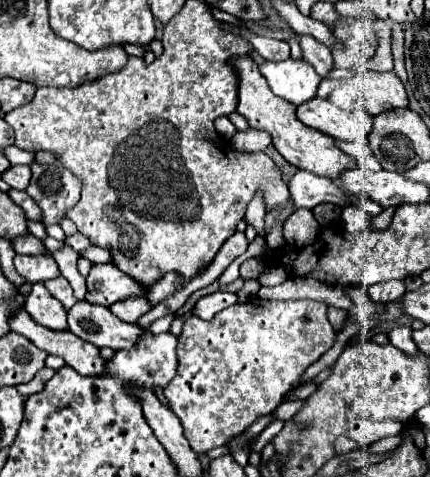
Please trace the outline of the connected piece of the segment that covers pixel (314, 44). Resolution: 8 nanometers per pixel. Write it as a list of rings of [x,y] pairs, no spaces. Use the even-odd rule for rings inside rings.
[[[310,35],[300,37],[300,47],[302,47],[304,59],[308,59],[308,63],[312,63],[316,73],[320,77],[326,77],[326,73],[332,69],[332,53],[330,53],[330,49],[324,47],[324,43],[320,43],[318,39],[312,39]]]

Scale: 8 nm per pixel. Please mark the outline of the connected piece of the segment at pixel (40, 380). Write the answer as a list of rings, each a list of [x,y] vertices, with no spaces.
[[[44,367],[32,381],[28,381],[26,385],[18,385],[16,389],[24,395],[24,397],[30,397],[30,395],[34,395],[34,393],[38,393],[38,391],[42,391],[42,387],[44,387],[44,383],[48,381],[48,379],[52,379],[52,375],[54,375],[54,369],[50,369],[50,367]]]

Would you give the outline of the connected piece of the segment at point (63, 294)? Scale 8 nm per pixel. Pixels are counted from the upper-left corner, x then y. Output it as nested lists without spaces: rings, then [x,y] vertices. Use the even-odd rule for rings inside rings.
[[[56,277],[56,279],[52,279],[52,281],[46,281],[44,283],[44,287],[64,305],[64,309],[68,311],[74,303],[76,303],[76,297],[74,297],[74,293],[72,293],[72,287],[70,287],[70,283],[68,283],[68,279],[66,277]]]

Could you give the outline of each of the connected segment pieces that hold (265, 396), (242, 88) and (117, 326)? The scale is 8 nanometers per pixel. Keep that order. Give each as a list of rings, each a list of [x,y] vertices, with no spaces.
[[[250,299],[248,303],[244,305],[232,305],[220,313],[216,313],[210,321],[202,321],[198,317],[190,317],[186,323],[184,323],[184,329],[180,333],[180,347],[178,347],[178,359],[180,359],[180,367],[178,367],[178,373],[176,373],[176,379],[170,381],[170,385],[164,389],[164,395],[166,399],[170,401],[170,409],[180,417],[182,421],[182,427],[184,427],[184,435],[190,443],[190,447],[196,451],[196,453],[206,453],[214,447],[222,447],[226,445],[234,435],[240,435],[242,431],[246,431],[258,417],[274,411],[282,397],[292,389],[292,385],[304,375],[304,371],[316,363],[336,341],[336,333],[328,321],[328,305],[326,303],[320,303],[320,301],[310,301],[310,299],[298,299],[298,301],[262,301],[262,299]]]
[[[234,57],[230,61],[230,65],[234,67],[236,75],[238,75],[238,113],[248,121],[248,125],[252,129],[260,129],[272,135],[272,145],[280,151],[280,155],[296,165],[298,169],[308,169],[316,175],[324,175],[324,177],[338,177],[344,169],[354,169],[356,161],[342,153],[336,145],[334,139],[330,135],[324,135],[308,125],[304,125],[302,121],[298,121],[296,117],[296,107],[292,107],[292,103],[288,103],[286,99],[280,99],[272,93],[272,89],[268,87],[268,81],[260,75],[258,65],[254,63],[254,59],[250,57]]]
[[[78,301],[68,311],[68,329],[96,347],[110,347],[114,351],[130,349],[142,335],[136,323],[124,323],[110,309],[88,301]]]

